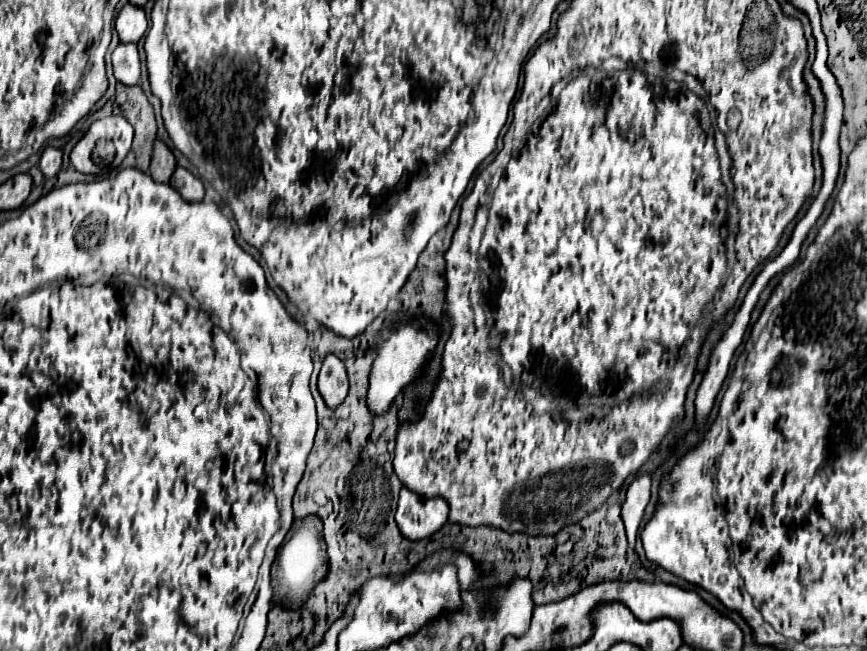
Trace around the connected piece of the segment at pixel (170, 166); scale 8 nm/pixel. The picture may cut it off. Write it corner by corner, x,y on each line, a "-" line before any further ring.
160,139
154,141
154,153
152,153
152,163
150,163
150,175
154,177
154,181
158,183
168,183
168,179
172,177
176,169
176,159
172,155
172,151
168,149
168,145

